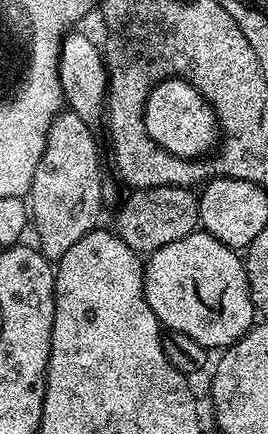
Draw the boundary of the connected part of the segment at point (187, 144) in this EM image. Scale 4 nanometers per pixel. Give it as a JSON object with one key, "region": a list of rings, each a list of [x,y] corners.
{"region":[[[167,78],[154,86],[143,105],[146,133],[163,149],[187,160],[199,159],[218,144],[218,121],[208,101],[183,78]]]}

